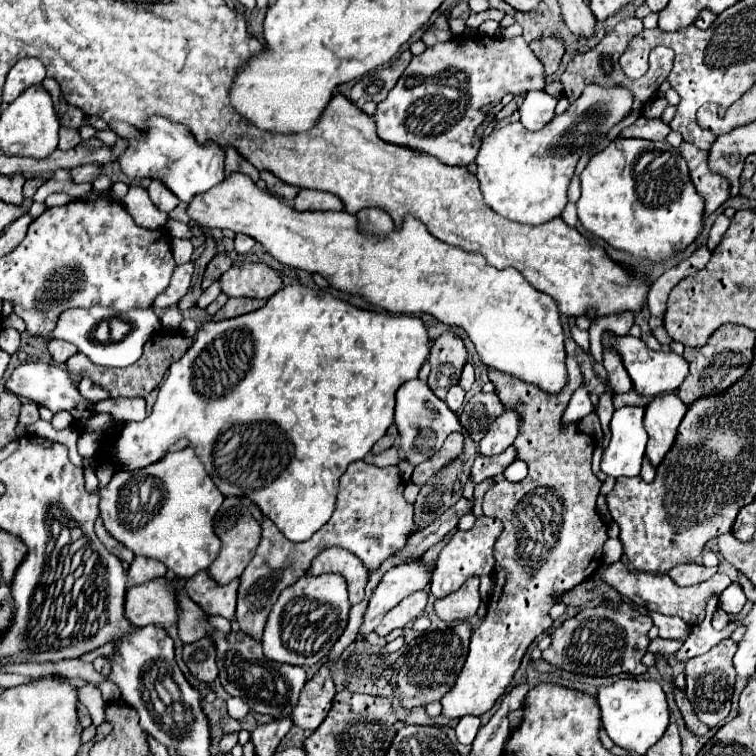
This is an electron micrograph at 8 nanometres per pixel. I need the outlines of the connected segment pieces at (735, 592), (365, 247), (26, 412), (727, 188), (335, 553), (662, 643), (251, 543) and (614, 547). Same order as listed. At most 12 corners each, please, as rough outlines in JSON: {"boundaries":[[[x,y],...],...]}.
{"boundaries":[[[729,585],[719,597],[719,609],[737,615],[747,599],[743,589]],[[233,173],[199,227],[385,311],[461,327],[481,361],[559,393],[555,301],[415,217],[367,237]],[[27,401],[21,405],[19,425],[39,421],[39,409]],[[681,143],[691,179],[709,217],[731,195],[731,183],[707,165],[709,151]],[[341,547],[317,555],[309,573],[341,575],[351,605],[365,597],[369,573]],[[651,640],[648,651],[673,655],[683,641]],[[245,507],[215,515],[221,551],[207,573],[237,579],[253,559],[261,525]],[[609,538],[603,545],[602,561],[619,561],[623,547],[618,538]]]}

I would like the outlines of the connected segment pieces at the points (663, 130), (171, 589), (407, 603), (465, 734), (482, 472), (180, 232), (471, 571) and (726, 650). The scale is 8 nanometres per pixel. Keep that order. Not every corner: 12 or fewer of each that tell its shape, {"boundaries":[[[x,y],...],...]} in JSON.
{"boundaries":[[[639,117],[619,135],[629,139],[665,141],[669,125]],[[179,581],[127,589],[125,617],[137,625],[175,625]],[[415,591],[383,617],[379,637],[409,625],[427,605],[427,593]],[[461,717],[455,735],[463,745],[471,745],[479,717]],[[515,449],[495,457],[479,455],[471,467],[477,485],[499,475],[513,461]],[[169,219],[165,229],[171,237],[191,239],[189,225]],[[501,521],[455,531],[437,557],[431,593],[441,599],[489,575]],[[733,639],[687,661],[687,699],[709,729],[727,719]]]}

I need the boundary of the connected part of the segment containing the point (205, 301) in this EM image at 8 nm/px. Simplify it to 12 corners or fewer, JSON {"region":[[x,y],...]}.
{"region":[[219,281],[211,283],[201,297],[195,307],[203,309],[219,295]]}

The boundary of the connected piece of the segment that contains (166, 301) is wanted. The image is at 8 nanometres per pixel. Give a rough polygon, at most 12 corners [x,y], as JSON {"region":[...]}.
{"region":[[193,263],[177,265],[153,307],[173,307],[187,293]]}

